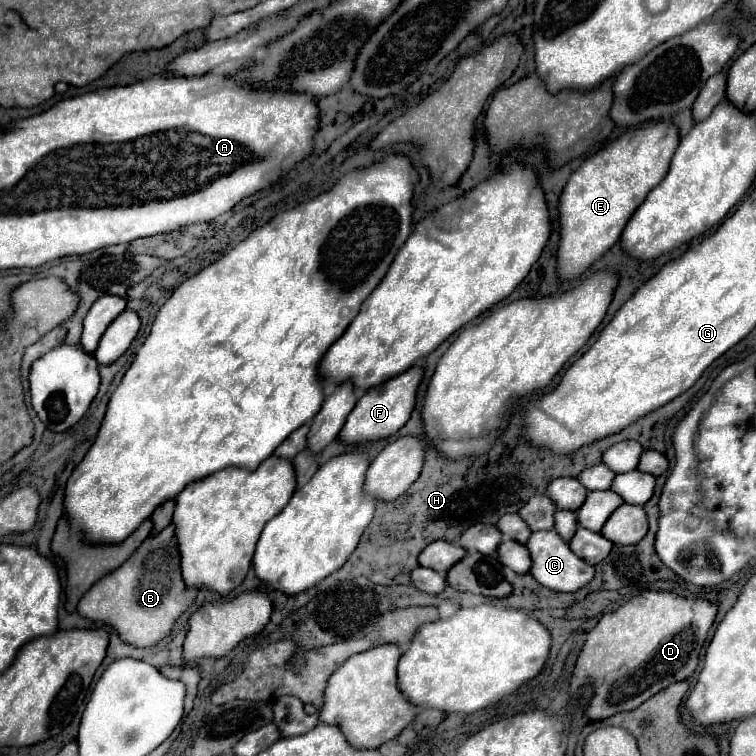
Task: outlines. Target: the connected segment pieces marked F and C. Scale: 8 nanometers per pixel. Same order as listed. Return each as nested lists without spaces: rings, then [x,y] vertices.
[[[411,366],[403,374],[393,376],[387,382],[367,390],[359,398],[359,402],[353,408],[353,412],[349,414],[343,430],[339,432],[341,440],[347,442],[347,444],[367,444],[367,442],[373,442],[373,440],[387,438],[387,436],[395,434],[409,420],[409,416],[411,416],[411,412],[417,404],[417,390],[421,386],[423,376],[425,376],[423,366]]]
[[[555,530],[533,532],[531,538],[529,538],[529,542],[527,542],[527,548],[529,548],[531,560],[533,560],[531,574],[535,576],[537,582],[541,582],[543,586],[547,586],[551,590],[557,590],[557,592],[575,592],[579,588],[583,588],[585,584],[589,584],[593,580],[593,576],[595,576],[595,566],[591,566],[583,558],[575,556],[569,550],[569,544],[563,542],[561,536]]]

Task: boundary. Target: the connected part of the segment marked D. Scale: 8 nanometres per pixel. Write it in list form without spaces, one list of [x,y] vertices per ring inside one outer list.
[[[671,590],[643,592],[627,600],[617,610],[603,614],[597,626],[587,634],[573,670],[573,696],[579,698],[579,686],[587,680],[593,684],[595,694],[587,708],[591,720],[603,720],[617,712],[639,708],[669,684],[687,680],[695,672],[715,616],[715,602],[683,598]]]

